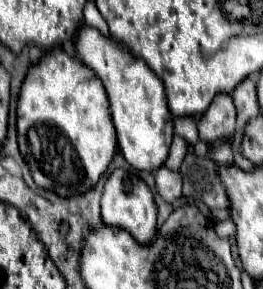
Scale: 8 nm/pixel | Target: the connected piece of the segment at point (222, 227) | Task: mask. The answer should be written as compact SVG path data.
M231 216L227 218L227 220L217 220L215 222L215 232L221 236L221 238L229 238L229 236L233 236L235 234L235 222L231 220Z

